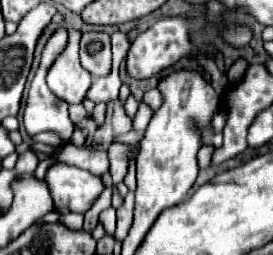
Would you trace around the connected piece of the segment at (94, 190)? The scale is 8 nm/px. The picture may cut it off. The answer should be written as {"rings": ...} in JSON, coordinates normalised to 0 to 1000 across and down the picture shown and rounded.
{"rings":[[[205,635],[176,659],[161,714],[168,729],[183,729],[198,808],[212,824],[256,831],[330,824],[330,808],[381,745],[366,690],[344,690],[322,667],[249,651],[227,635]]]}

